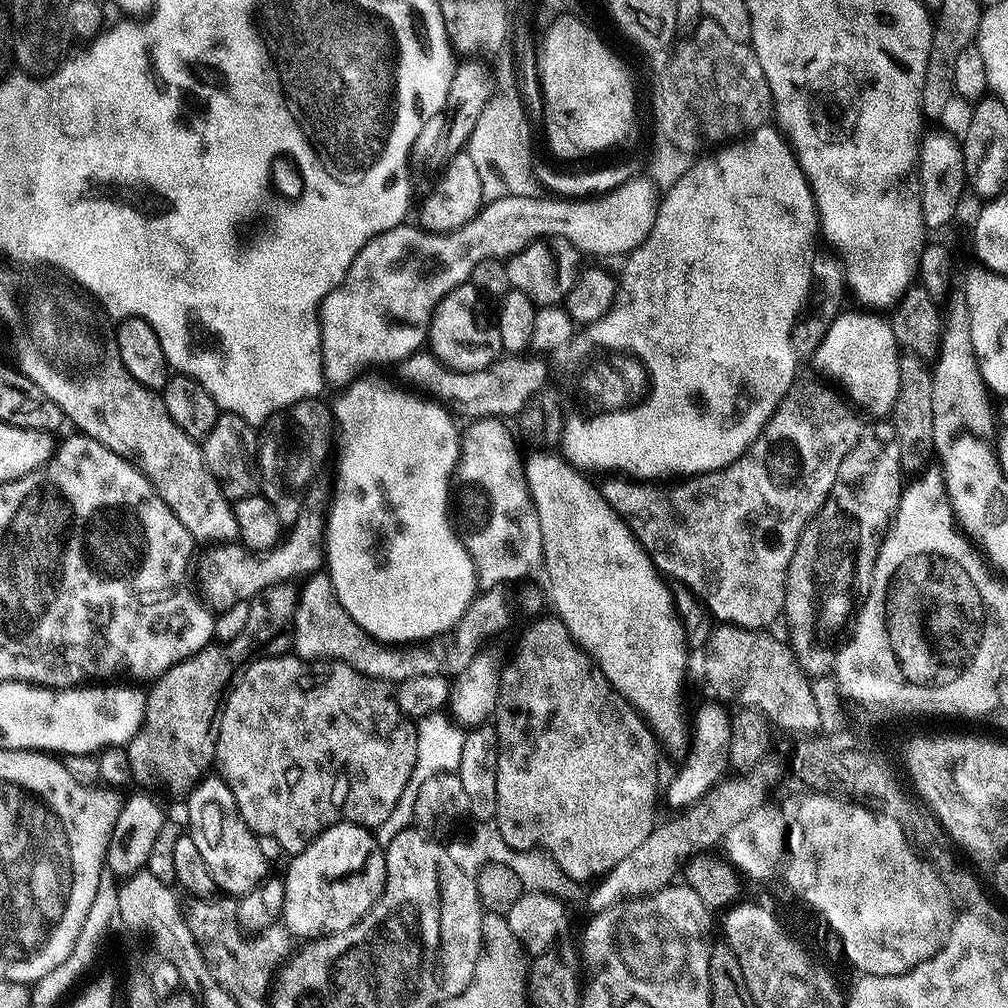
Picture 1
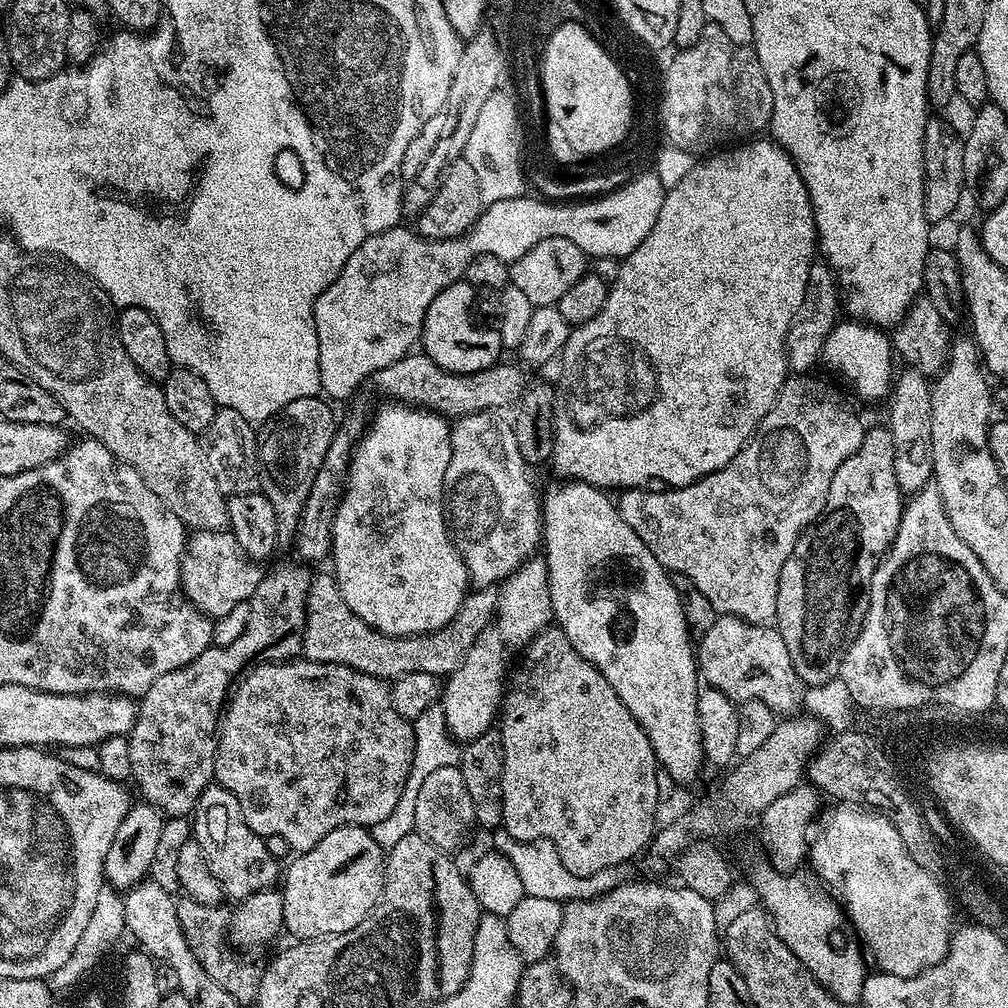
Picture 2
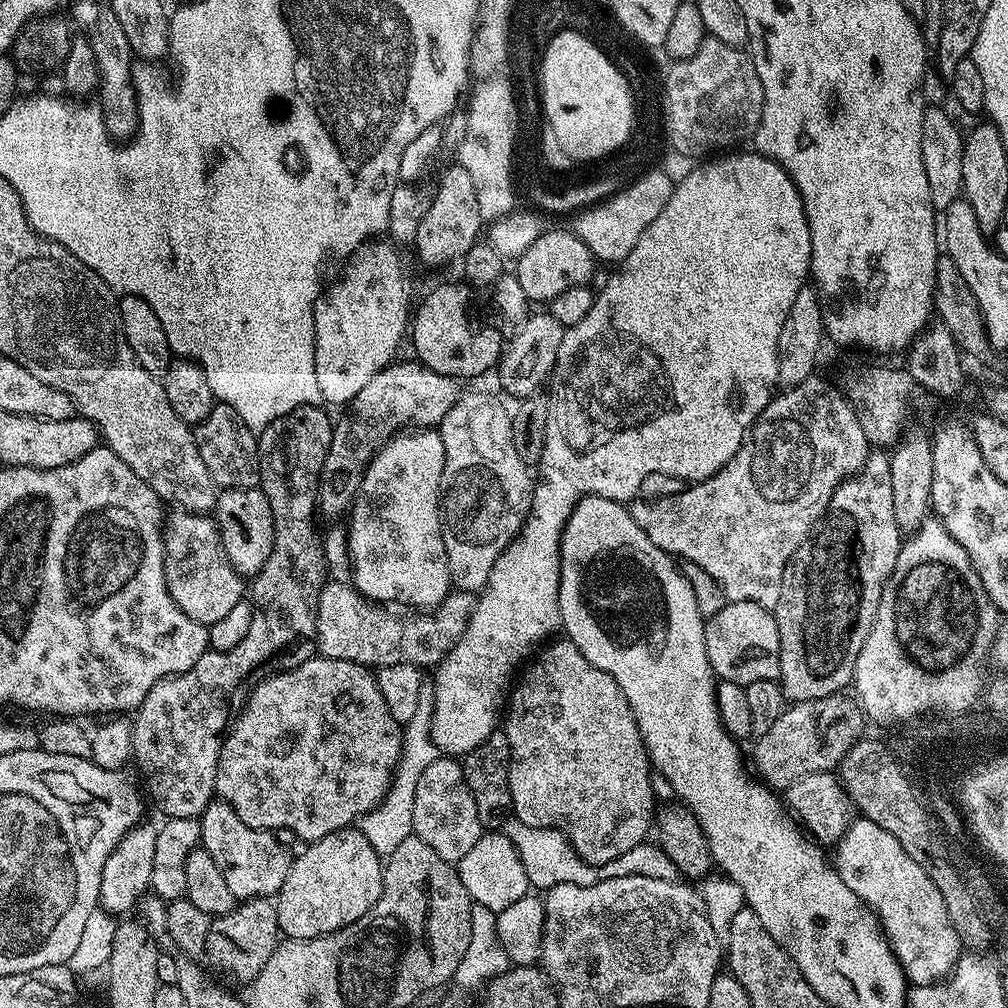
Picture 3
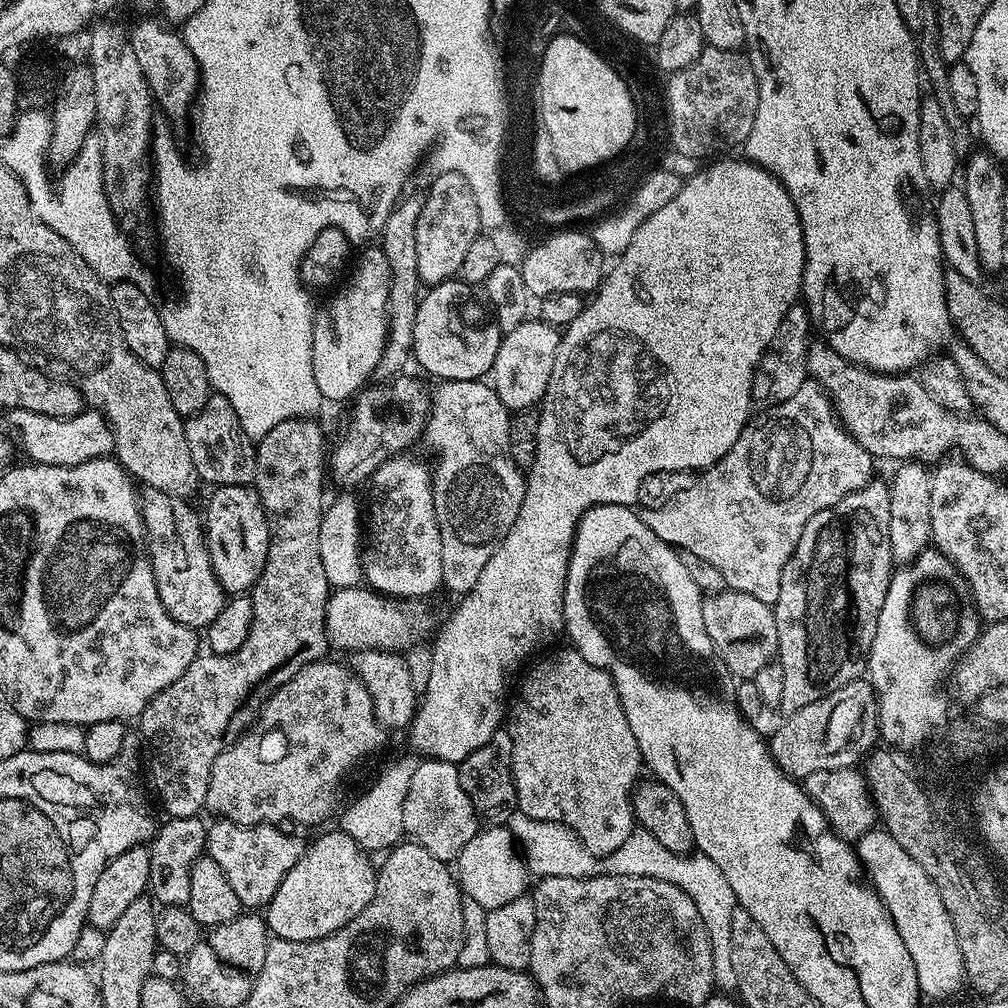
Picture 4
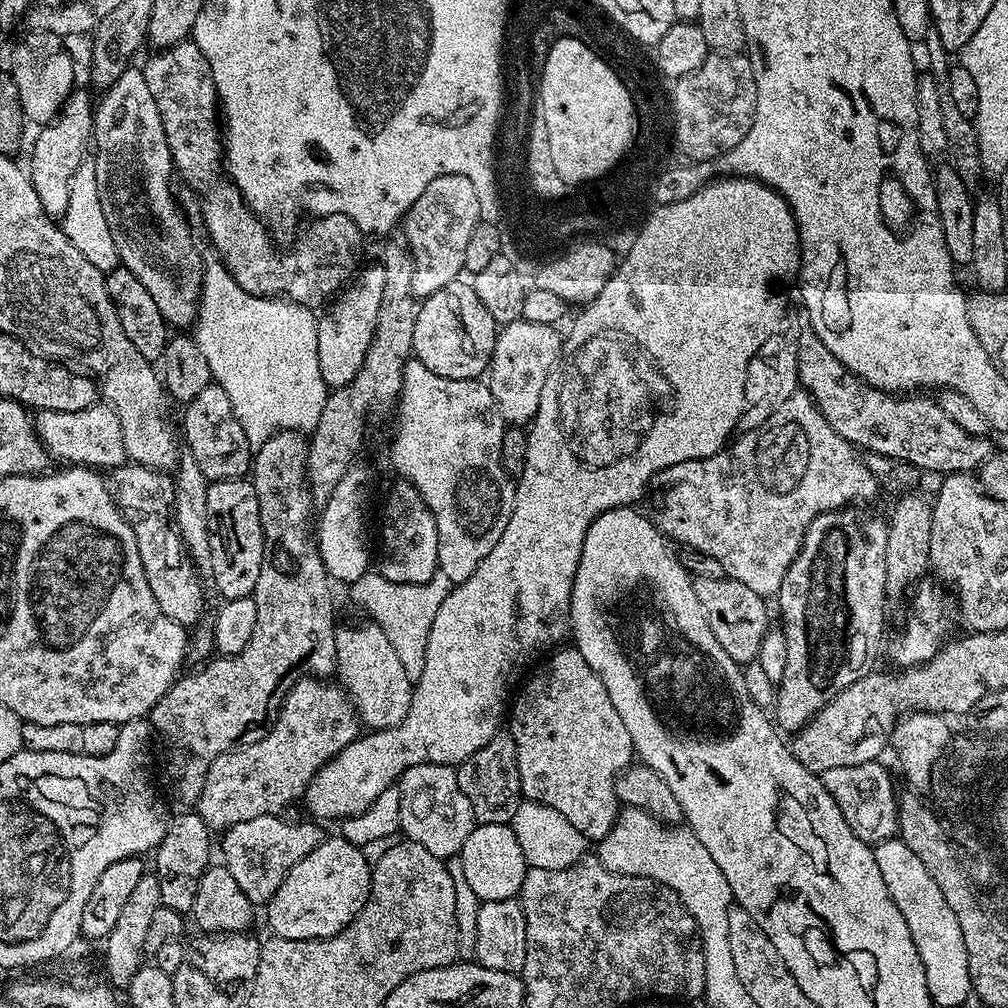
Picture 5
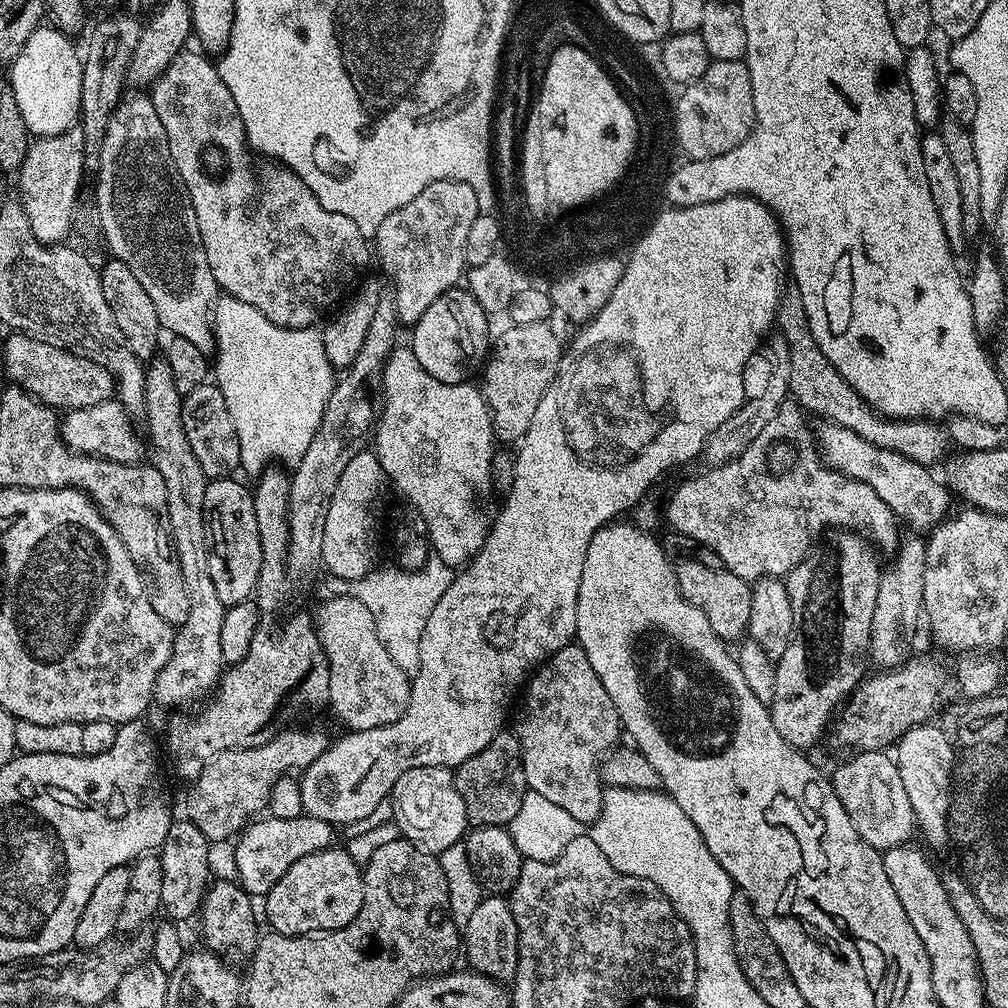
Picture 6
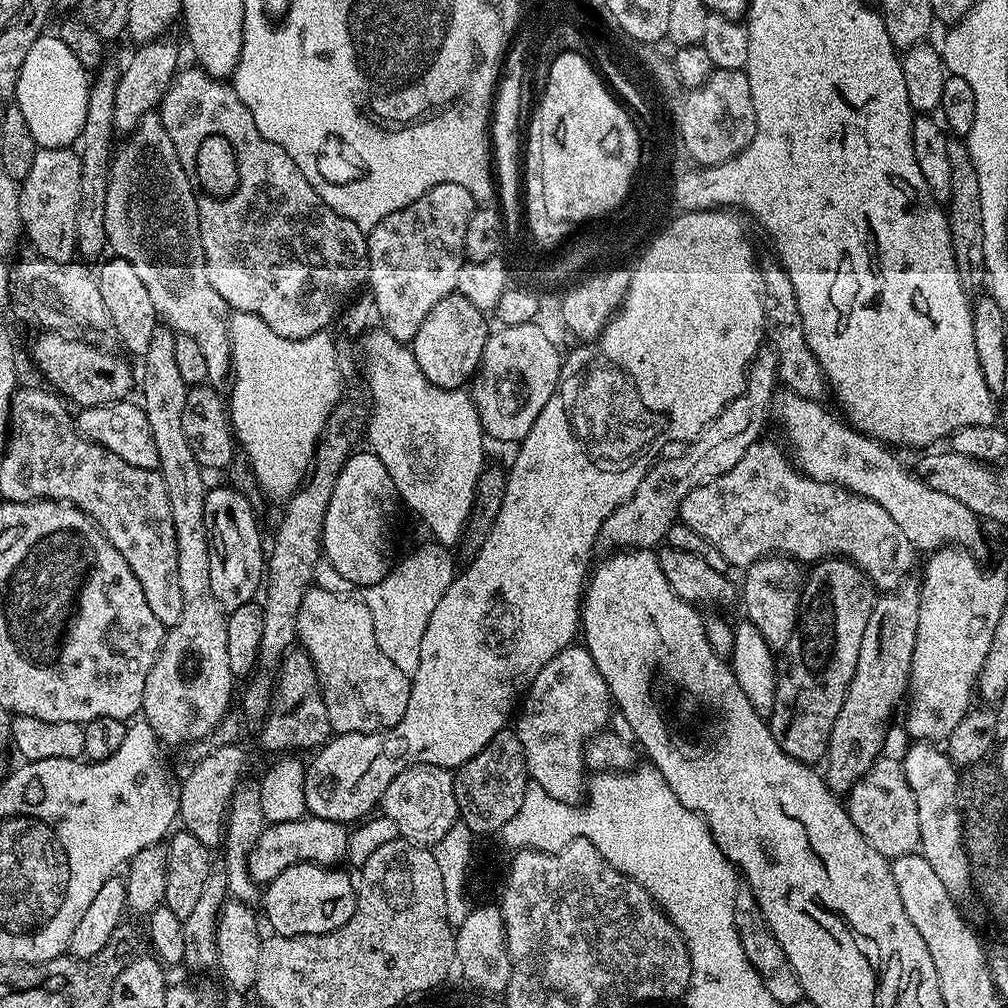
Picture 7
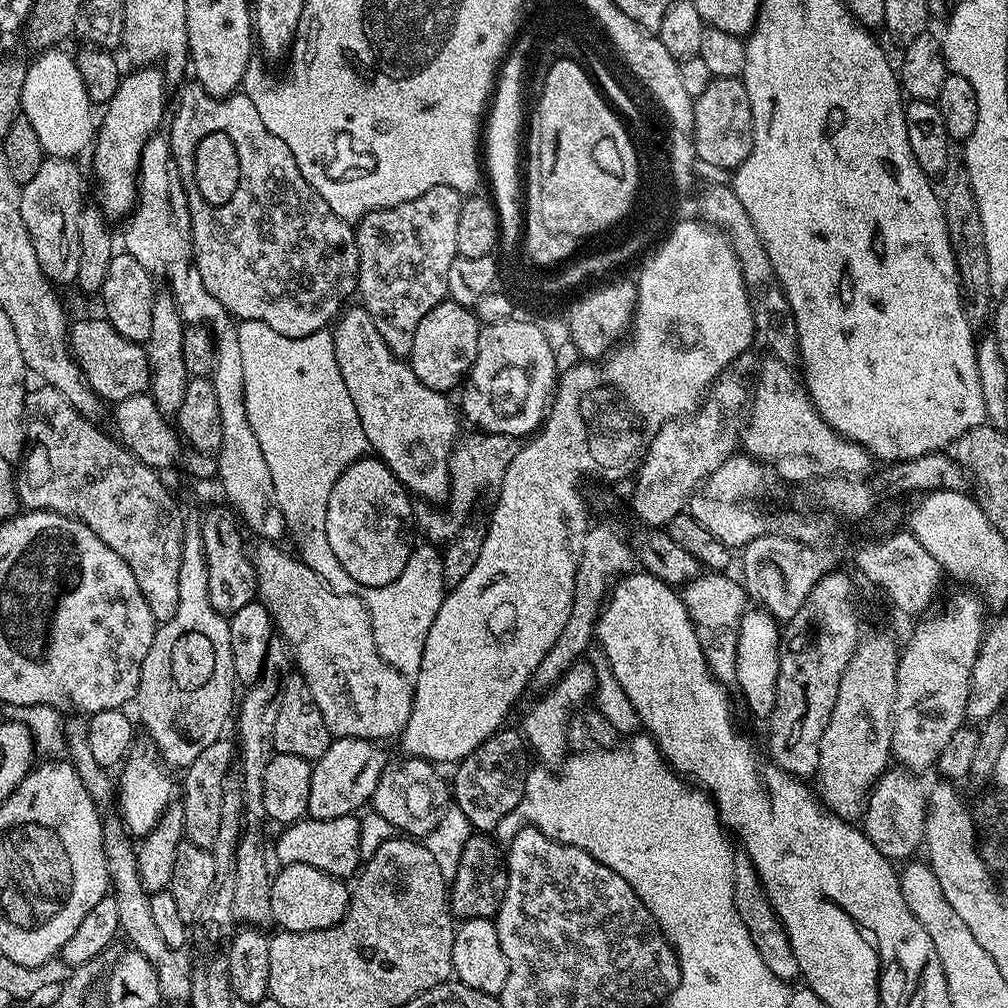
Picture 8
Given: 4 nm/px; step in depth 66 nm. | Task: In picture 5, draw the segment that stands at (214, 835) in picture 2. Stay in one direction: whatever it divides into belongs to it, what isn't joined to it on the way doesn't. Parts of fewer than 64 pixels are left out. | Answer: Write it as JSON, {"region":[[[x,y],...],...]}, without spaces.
{"region":[[[276,814],[250,818],[250,822],[238,822],[238,826],[223,833],[222,864],[234,876],[239,889],[246,894],[253,906],[267,905],[286,874],[294,866],[298,866],[298,862],[302,862],[302,858],[306,858],[310,850],[317,848],[322,839],[319,823],[291,824],[288,820],[280,819],[284,818]]]}

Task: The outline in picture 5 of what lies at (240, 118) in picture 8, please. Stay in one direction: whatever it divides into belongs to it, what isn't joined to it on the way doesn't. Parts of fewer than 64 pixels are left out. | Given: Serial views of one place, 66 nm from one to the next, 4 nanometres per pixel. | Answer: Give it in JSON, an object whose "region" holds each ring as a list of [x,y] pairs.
{"region":[[[187,39],[152,55],[156,56],[142,64],[146,86],[150,86],[158,114],[162,114],[162,130],[166,130],[166,146],[170,146],[175,175],[179,179],[181,176],[200,195],[204,228],[220,255],[217,256],[219,263],[242,290],[255,296],[292,300],[310,309],[323,300],[331,301],[361,267],[360,255],[366,240],[358,226],[338,214],[318,216],[293,248],[276,252],[265,221],[245,204],[240,189],[228,192],[232,181],[222,175],[222,128],[218,123],[216,87],[206,54]]]}

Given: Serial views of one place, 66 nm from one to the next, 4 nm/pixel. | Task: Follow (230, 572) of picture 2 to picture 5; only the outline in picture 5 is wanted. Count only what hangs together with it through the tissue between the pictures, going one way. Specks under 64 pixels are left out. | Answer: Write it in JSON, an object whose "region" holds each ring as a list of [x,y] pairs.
{"region":[[[125,462],[111,469],[110,487],[116,507],[136,535],[138,554],[142,554],[142,570],[146,570],[146,582],[150,582],[150,590],[154,590],[154,602],[158,602],[166,618],[185,626],[195,625],[195,620],[204,612],[204,588],[183,538],[174,530],[172,507],[176,485],[173,477],[141,464]]]}

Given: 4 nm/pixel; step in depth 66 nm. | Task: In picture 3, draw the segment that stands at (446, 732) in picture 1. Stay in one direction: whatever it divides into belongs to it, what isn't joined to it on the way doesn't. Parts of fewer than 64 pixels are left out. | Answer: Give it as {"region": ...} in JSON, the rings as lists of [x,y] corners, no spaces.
{"region":[[[418,704],[411,721],[403,725],[403,754],[396,767],[391,790],[384,796],[382,803],[356,821],[360,833],[381,857],[389,856],[408,836],[413,835],[414,791],[417,790],[423,771],[440,756],[439,748],[432,740],[433,714],[434,704],[428,704],[428,708],[424,708],[424,704]]]}

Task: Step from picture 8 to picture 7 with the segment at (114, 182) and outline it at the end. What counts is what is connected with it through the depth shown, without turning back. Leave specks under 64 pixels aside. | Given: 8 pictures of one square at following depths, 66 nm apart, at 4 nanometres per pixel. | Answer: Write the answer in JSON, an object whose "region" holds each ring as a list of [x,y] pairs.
{"region":[[[161,38],[141,43],[137,47],[140,49],[129,58],[128,65],[123,65],[120,73],[120,81],[118,82],[118,94],[114,94],[114,118],[112,119],[112,126],[117,133],[127,134],[133,132],[142,117],[155,113],[159,109],[160,100],[166,94],[170,82],[176,77],[177,71],[182,64],[182,61],[180,61],[180,52],[176,49],[175,42],[168,39]]]}

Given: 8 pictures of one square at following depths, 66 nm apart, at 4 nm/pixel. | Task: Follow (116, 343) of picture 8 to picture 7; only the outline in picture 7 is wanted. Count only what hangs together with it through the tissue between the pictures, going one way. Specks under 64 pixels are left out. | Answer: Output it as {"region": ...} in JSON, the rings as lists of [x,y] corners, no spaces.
{"region":[[[44,330],[39,333],[32,346],[32,360],[36,363],[36,368],[49,380],[47,383],[59,395],[63,396],[65,401],[71,402],[80,408],[89,408],[90,406],[102,406],[106,402],[118,402],[119,400],[129,399],[134,392],[134,376],[132,380],[132,368],[123,360],[125,357],[119,351],[107,352],[104,348],[95,348],[92,344],[87,344],[87,339],[76,338],[80,340],[63,340],[61,333],[56,330]]]}

